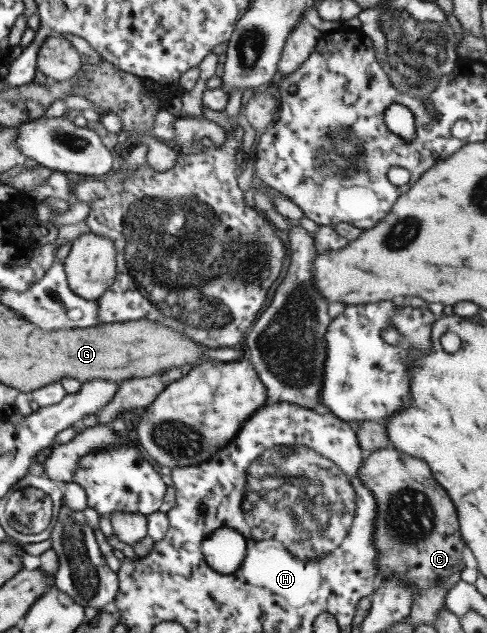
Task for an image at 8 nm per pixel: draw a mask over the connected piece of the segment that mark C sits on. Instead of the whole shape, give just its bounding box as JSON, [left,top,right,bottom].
[357,447,465,600]

